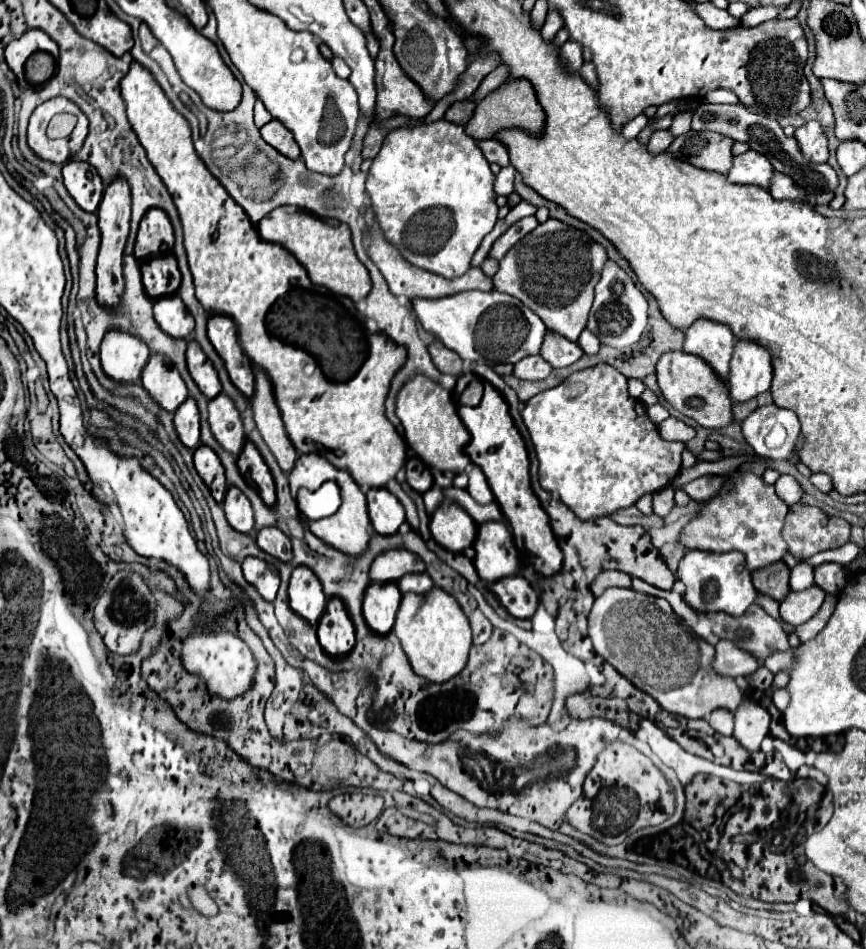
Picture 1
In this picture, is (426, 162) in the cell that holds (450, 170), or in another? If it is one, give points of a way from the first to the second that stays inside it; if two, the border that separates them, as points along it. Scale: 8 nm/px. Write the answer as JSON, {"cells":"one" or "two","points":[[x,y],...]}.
{"cells":"one","points":[[438,167]]}

